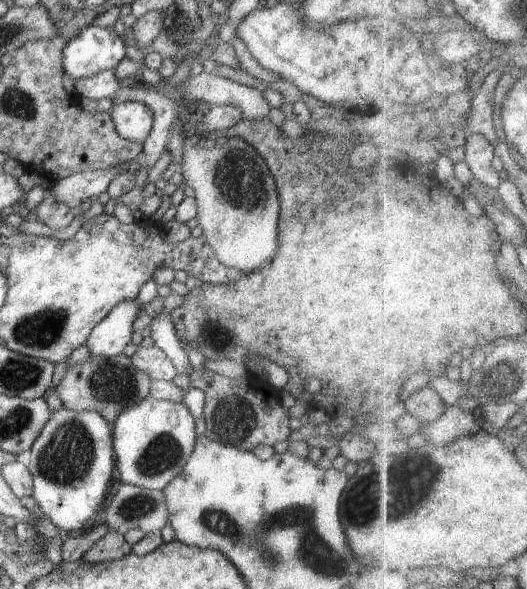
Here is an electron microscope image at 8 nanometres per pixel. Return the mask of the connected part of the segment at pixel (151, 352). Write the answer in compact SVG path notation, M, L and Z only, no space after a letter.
M154 345L152 347L140 347L131 356L134 368L145 372L151 379L172 382L177 376L176 368L170 358Z

